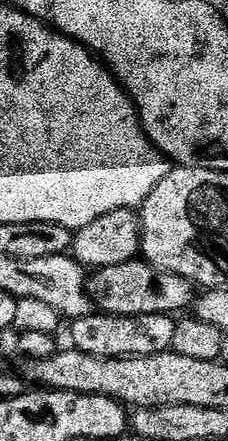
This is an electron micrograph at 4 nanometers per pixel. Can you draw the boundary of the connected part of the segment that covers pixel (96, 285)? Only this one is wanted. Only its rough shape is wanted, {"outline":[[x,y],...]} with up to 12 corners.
{"outline":[[137,257],[93,270],[105,315],[172,315],[193,306],[195,283]]}

